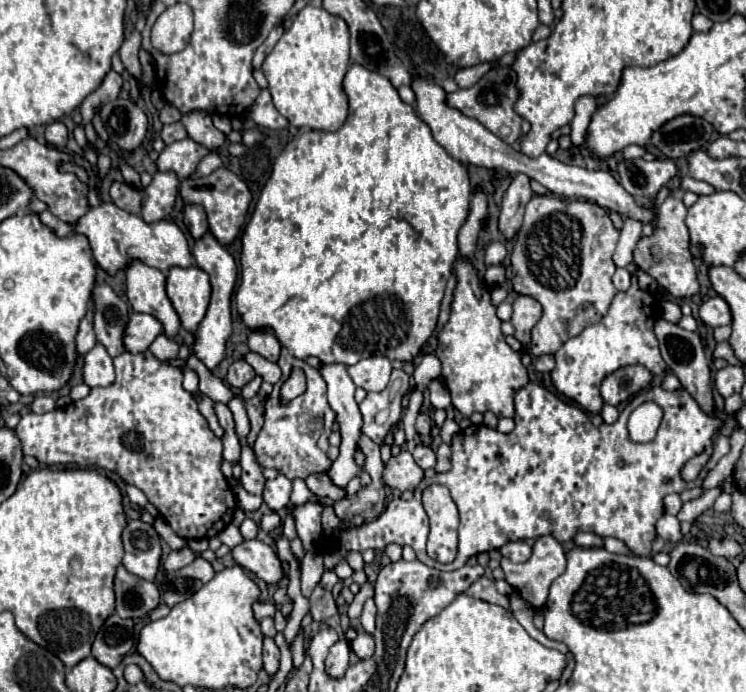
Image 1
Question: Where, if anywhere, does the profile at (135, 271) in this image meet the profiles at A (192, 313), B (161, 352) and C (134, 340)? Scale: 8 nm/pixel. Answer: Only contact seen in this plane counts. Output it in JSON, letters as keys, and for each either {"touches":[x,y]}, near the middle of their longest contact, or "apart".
{"A":{"touches":[171,302]},"B":{"touches":[168,335]},"C":{"touches":[152,315]}}

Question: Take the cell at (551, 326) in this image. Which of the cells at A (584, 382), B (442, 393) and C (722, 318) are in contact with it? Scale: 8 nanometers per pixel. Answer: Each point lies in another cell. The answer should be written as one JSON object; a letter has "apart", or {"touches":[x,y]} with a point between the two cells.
{"A":{"touches":[589,325]},"B":"apart","C":"apart"}

